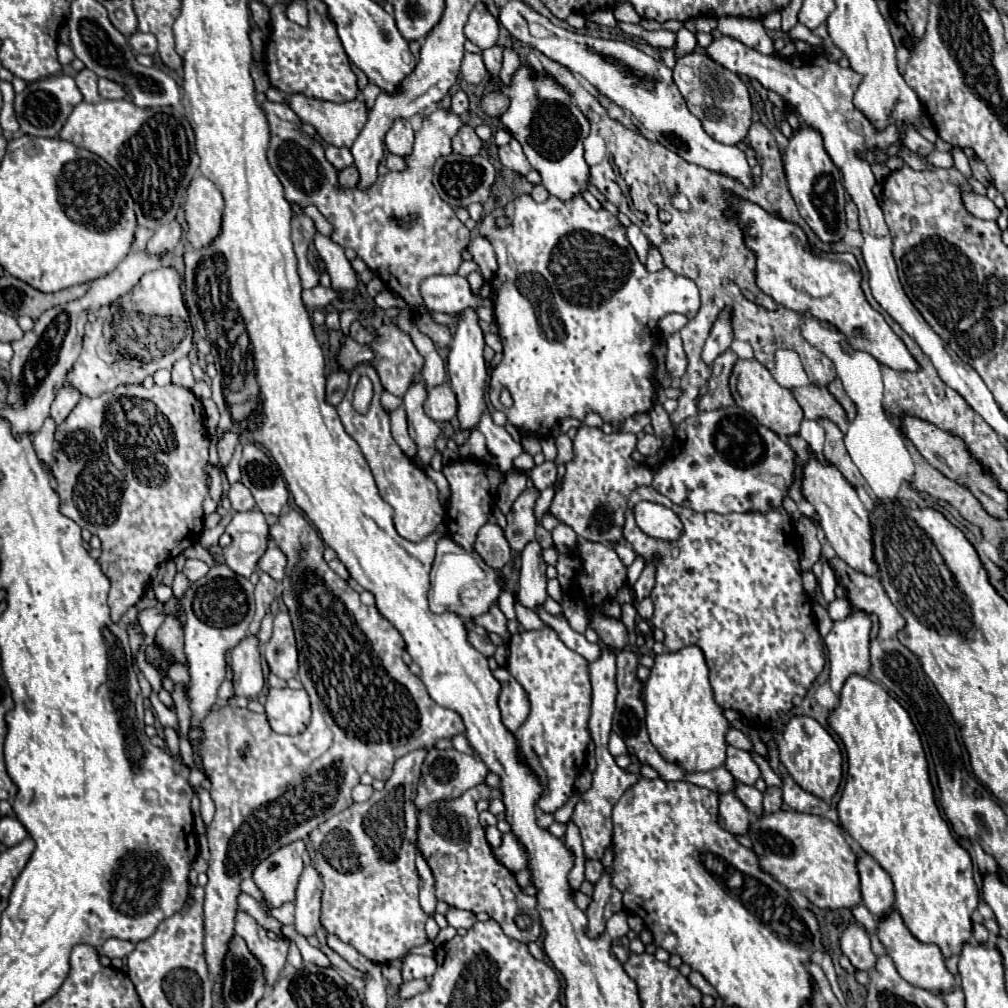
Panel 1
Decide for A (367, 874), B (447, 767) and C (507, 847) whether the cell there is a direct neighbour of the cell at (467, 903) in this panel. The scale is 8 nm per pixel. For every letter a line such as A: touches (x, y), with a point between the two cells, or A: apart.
A: touches (416, 832)
B: touches (453, 797)
C: touches (501, 863)

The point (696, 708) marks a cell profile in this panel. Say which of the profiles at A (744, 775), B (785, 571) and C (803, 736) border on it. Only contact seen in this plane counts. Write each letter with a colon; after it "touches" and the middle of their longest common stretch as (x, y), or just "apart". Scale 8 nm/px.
A: touches (725, 754)
B: touches (707, 668)
C: apart

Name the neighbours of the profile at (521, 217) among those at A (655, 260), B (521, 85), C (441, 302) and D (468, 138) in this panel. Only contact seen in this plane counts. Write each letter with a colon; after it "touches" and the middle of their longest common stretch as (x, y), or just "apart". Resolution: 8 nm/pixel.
A: touches (652, 271)
B: touches (563, 199)
C: touches (493, 310)
D: apart

